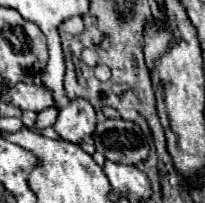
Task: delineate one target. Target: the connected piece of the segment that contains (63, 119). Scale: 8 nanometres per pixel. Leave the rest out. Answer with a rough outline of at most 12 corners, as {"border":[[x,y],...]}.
{"border":[[76,98],[60,108],[54,130],[80,144],[96,128],[88,100]]}

